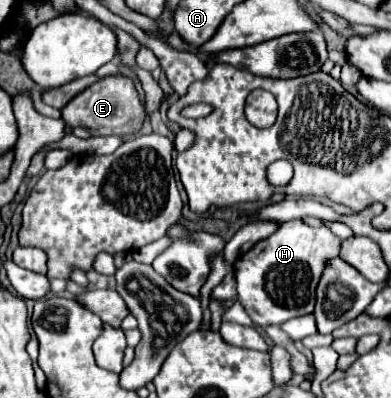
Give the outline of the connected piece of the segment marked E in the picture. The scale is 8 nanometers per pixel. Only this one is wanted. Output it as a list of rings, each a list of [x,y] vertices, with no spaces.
[[[107,75],[93,83],[93,87],[87,87],[81,91],[81,95],[75,95],[67,103],[67,107],[61,109],[61,117],[71,127],[85,127],[95,137],[105,135],[133,135],[141,129],[145,111],[139,101],[135,83],[125,75]]]

